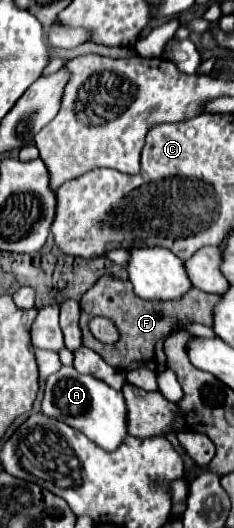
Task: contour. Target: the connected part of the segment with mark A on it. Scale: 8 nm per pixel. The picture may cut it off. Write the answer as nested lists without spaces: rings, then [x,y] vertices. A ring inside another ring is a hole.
[[[62,367],[58,373],[48,377],[42,411],[44,415],[78,429],[106,451],[114,451],[128,437],[128,409],[124,395],[90,375],[80,375],[74,367]]]

